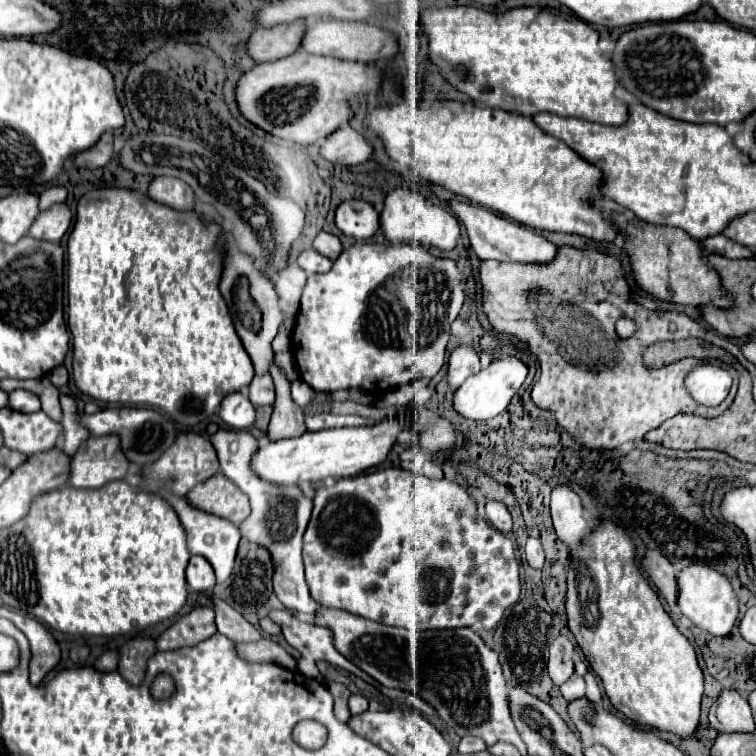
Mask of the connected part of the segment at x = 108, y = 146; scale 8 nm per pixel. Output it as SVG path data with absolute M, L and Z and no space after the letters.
M105 133L97 147L91 147L89 151L85 151L85 155L77 155L75 163L79 167L87 167L87 169L97 169L97 167L105 167L111 159L113 159L115 151L113 151L113 135Z

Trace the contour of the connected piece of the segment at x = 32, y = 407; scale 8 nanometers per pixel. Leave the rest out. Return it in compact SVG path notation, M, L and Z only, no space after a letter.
M15 389L9 393L9 407L19 411L19 413L35 413L41 411L41 403L37 395L25 391L25 389Z

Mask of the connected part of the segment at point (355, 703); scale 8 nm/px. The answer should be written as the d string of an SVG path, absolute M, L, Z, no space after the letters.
M351 695L349 697L349 709L351 709L351 715L363 713L367 709L367 699L363 695Z

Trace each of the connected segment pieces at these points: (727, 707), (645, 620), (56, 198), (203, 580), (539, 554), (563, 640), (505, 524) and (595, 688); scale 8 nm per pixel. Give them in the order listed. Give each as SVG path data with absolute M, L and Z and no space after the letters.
M723 689L715 705L709 709L709 723L719 733L749 733L755 731L749 701L735 689Z
M601 521L589 535L589 543L577 549L577 559L571 561L567 573L567 617L569 629L577 639L591 669L601 677L611 705L627 719L641 727L659 729L677 737L693 737L699 729L701 697L703 697L703 671L689 639L679 633L667 611L663 609L657 593L647 583L645 575L633 561L633 543L623 529L611 521Z
M49 187L49 189L45 189L41 193L41 199L39 199L39 211L45 211L55 203L65 201L65 197L67 197L67 189L65 187Z
M191 557L187 565L187 583L193 591L209 591L215 585L213 569L209 567L209 561L205 557Z
M533 537L527 539L527 545L525 545L525 557L527 557L527 563L529 563L533 569L543 569L545 555L543 555L543 547L541 547L539 539L533 539Z
M565 635L557 637L549 649L547 669L549 669L549 677L553 679L553 683L557 687L561 687L565 681L569 681L571 675L575 673L573 649L575 649L573 643Z
M487 501L485 505L485 515L487 515L487 521L501 533L511 533L511 515L507 511L507 507L499 501Z
M591 673L585 675L585 683L587 683L587 699L593 705L601 707L601 691L599 691L599 685L597 685L597 681L595 681L595 677Z

